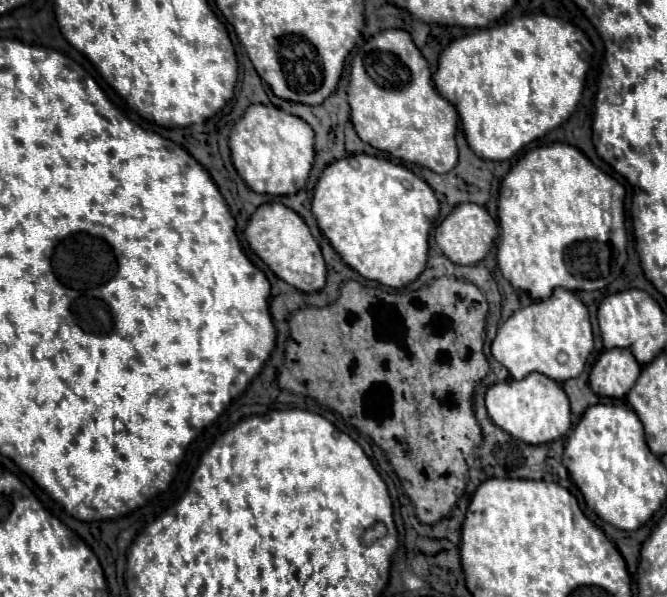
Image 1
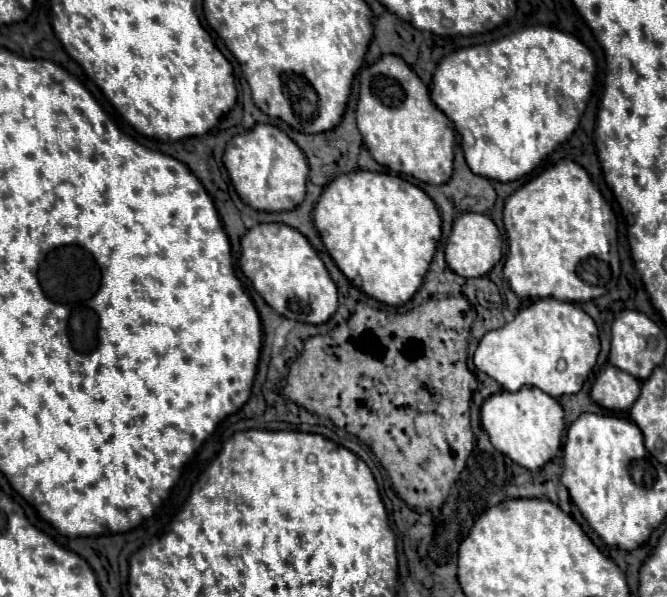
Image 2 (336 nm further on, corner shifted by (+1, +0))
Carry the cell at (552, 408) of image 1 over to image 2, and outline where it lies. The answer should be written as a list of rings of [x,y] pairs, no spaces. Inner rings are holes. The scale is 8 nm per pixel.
[[[522,386],[518,392],[502,390],[482,404],[482,428],[488,432],[496,450],[510,456],[528,470],[538,470],[554,460],[562,446],[564,410],[556,398],[536,386]]]

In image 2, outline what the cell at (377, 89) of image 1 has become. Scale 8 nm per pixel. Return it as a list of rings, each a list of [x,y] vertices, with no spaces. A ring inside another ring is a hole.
[[[384,54],[374,64],[360,70],[356,122],[366,148],[378,164],[436,186],[450,180],[454,124],[430,102],[428,88],[400,56]]]

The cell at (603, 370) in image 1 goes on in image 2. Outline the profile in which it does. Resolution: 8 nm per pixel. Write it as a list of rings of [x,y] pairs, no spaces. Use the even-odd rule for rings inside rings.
[[[606,364],[592,384],[592,400],[608,410],[628,410],[640,394],[640,382],[628,372]]]

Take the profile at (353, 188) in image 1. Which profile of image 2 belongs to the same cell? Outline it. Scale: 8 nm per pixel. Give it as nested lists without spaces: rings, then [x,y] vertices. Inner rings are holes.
[[[368,170],[340,174],[328,186],[324,186],[314,206],[314,224],[326,250],[330,252],[338,268],[344,272],[344,276],[368,296],[390,306],[406,304],[420,288],[430,260],[436,252],[436,242],[442,234],[438,208],[424,190],[396,174]]]

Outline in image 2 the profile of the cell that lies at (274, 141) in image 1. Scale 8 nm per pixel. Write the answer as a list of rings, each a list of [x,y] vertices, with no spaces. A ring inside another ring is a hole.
[[[256,124],[248,134],[234,136],[224,152],[224,166],[240,198],[256,210],[294,210],[306,194],[308,162],[290,136],[272,124]]]

